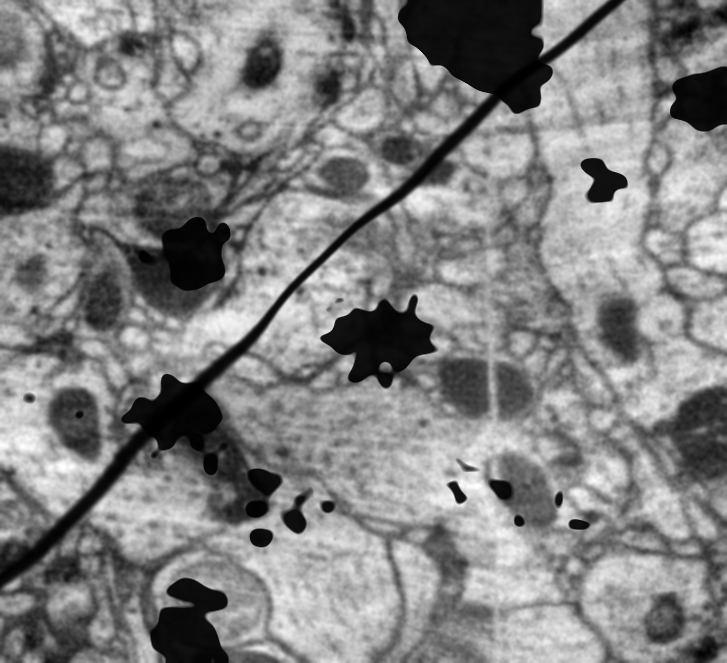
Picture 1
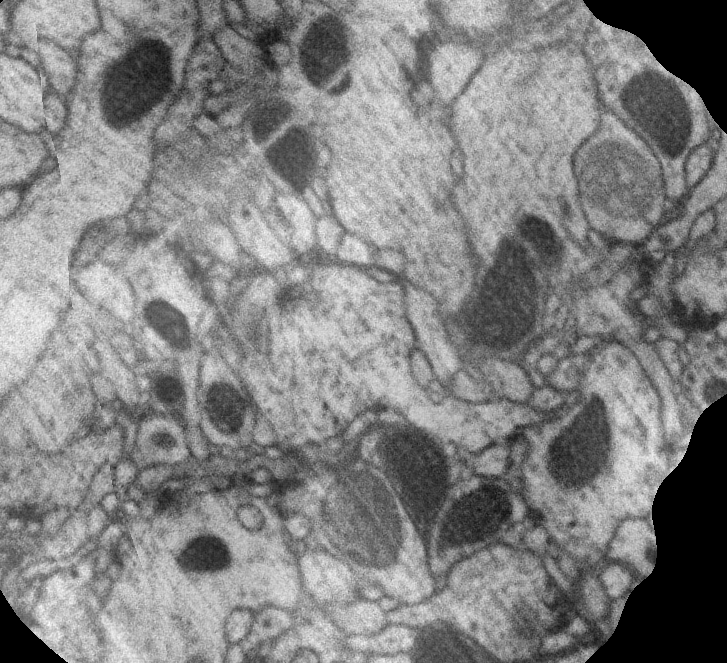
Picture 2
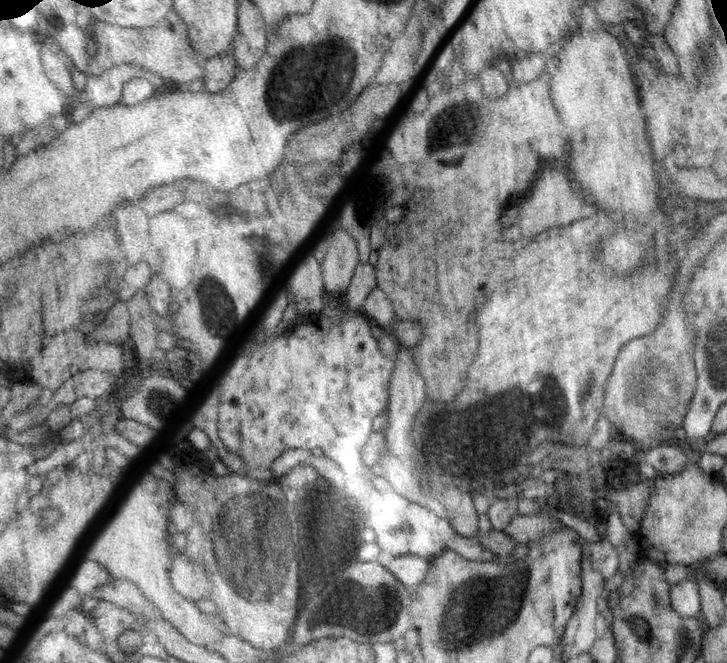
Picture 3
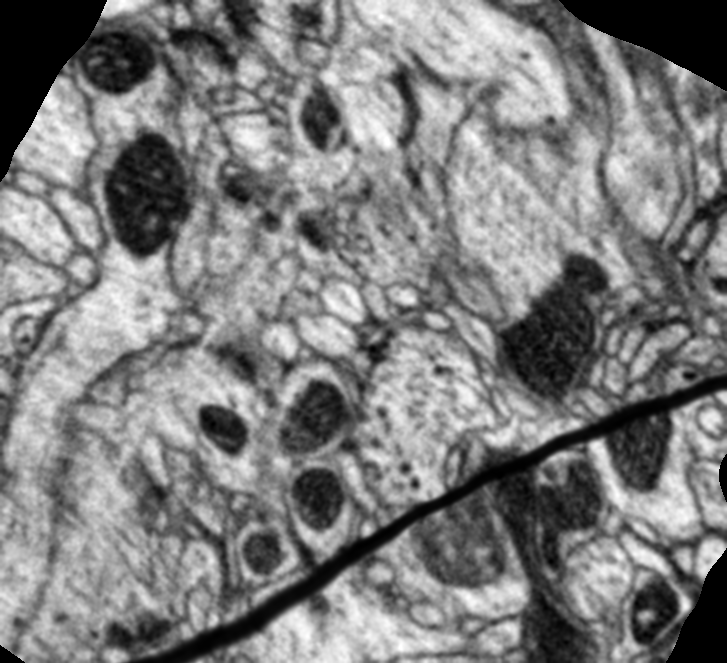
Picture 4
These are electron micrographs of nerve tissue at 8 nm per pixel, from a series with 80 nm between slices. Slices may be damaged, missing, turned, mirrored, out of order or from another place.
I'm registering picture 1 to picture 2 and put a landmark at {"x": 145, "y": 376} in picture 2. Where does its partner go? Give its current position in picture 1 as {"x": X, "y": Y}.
{"x": 425, "y": 142}

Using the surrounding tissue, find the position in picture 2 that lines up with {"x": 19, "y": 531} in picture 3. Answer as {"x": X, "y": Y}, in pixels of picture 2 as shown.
{"x": 112, "y": 644}

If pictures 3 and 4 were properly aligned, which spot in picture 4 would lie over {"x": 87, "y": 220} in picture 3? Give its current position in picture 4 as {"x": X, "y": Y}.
{"x": 82, "y": 450}

